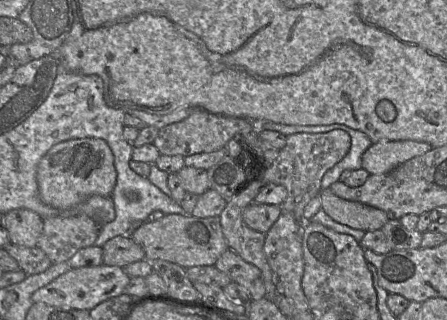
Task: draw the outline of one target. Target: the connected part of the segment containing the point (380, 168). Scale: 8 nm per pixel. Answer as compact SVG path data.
M413 140L372 143L362 156L362 168L369 174L388 173L431 148L429 143Z

